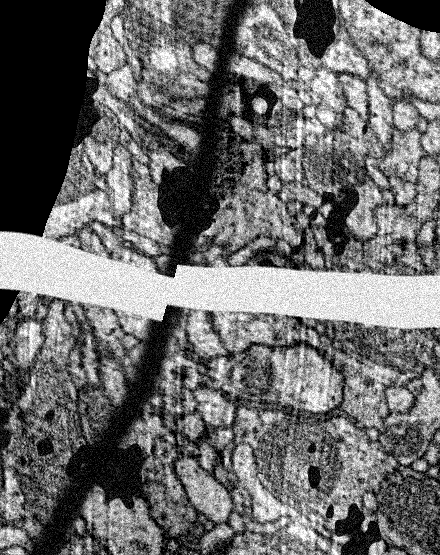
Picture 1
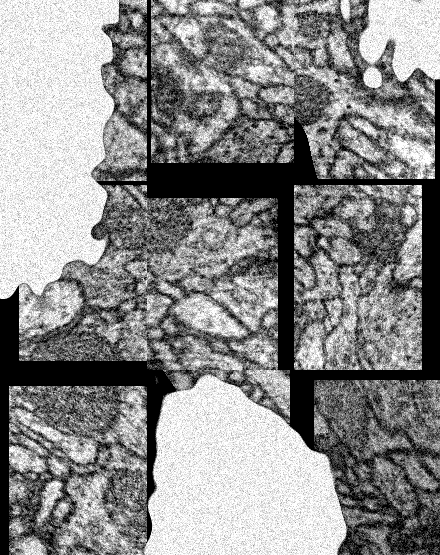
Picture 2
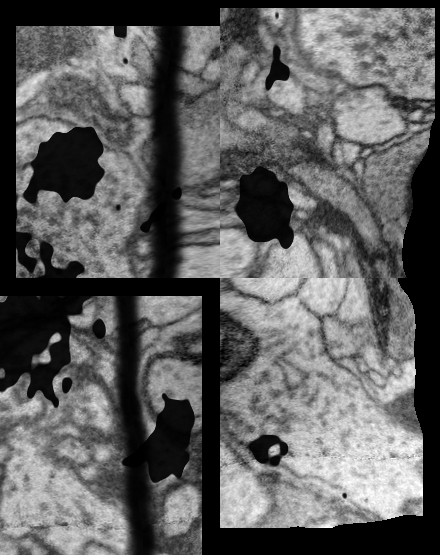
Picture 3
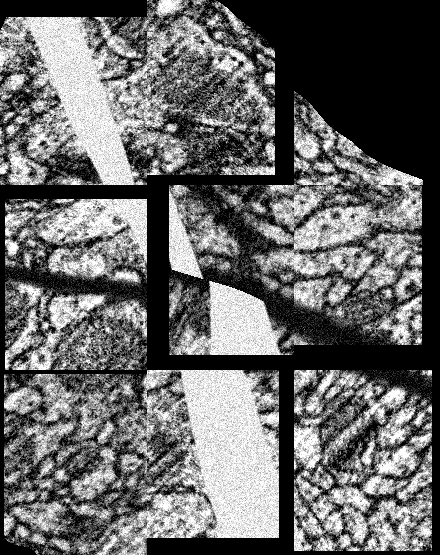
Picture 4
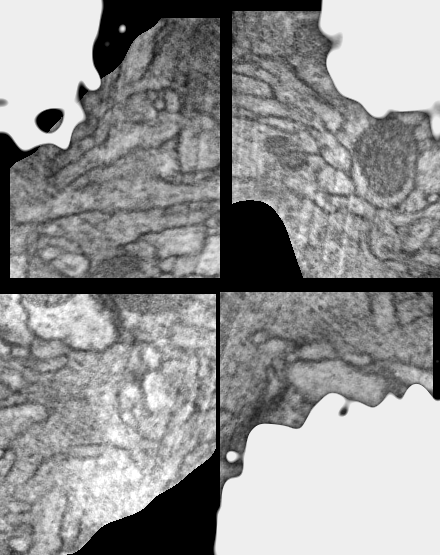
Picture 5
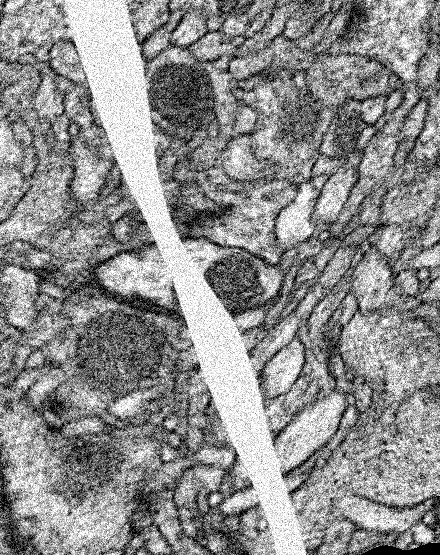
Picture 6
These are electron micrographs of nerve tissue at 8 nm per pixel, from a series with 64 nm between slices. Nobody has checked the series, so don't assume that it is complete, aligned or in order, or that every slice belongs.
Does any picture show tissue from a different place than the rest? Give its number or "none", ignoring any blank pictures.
3

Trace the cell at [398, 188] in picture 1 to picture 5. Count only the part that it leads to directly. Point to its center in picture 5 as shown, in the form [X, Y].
[436, 211]

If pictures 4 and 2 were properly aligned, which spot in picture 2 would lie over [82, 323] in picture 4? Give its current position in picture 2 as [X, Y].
[69, 426]

